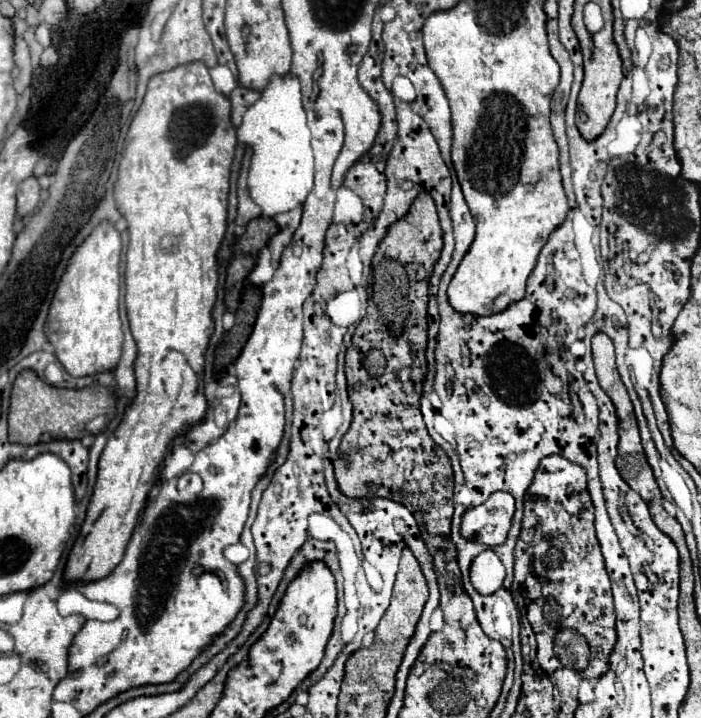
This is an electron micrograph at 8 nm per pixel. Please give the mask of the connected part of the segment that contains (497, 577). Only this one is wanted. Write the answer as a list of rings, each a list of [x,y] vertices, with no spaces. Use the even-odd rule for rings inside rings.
[[[487,549],[479,553],[471,565],[471,583],[481,595],[495,593],[505,579],[505,567],[495,555],[495,551]]]

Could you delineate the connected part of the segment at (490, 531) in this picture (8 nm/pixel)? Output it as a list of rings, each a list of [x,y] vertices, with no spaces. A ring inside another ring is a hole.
[[[497,491],[485,503],[465,511],[461,519],[461,537],[487,547],[497,547],[507,539],[513,511],[513,495]]]

